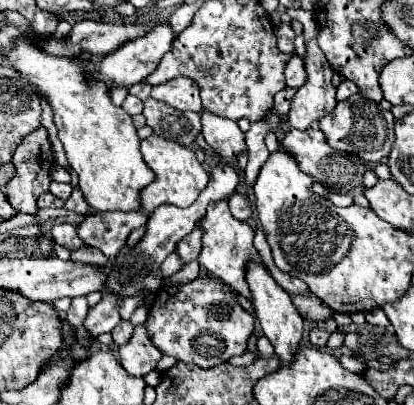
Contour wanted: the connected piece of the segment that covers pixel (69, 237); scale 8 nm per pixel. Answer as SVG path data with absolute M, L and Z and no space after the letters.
M56 224L54 228L52 228L52 238L58 242L58 244L62 244L62 246L66 246L66 248L70 248L70 250L76 250L76 248L80 248L84 242L78 238L78 228L74 226L74 224Z

